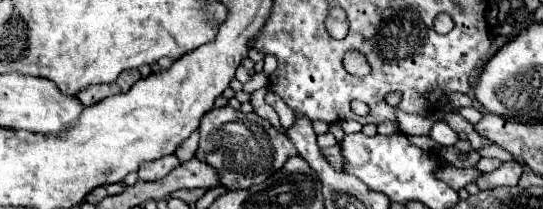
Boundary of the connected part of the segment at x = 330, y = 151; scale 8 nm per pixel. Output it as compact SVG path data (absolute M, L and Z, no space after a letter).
M336 144L336 146L332 146L332 148L324 148L322 152L324 152L324 156L328 158L328 162L334 164L336 170L344 170L344 158L342 158L340 144Z

